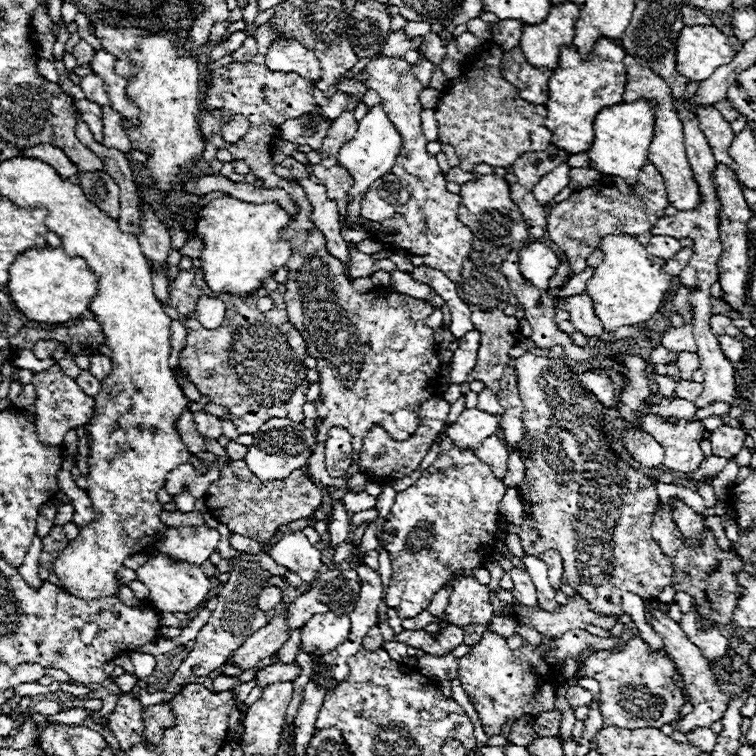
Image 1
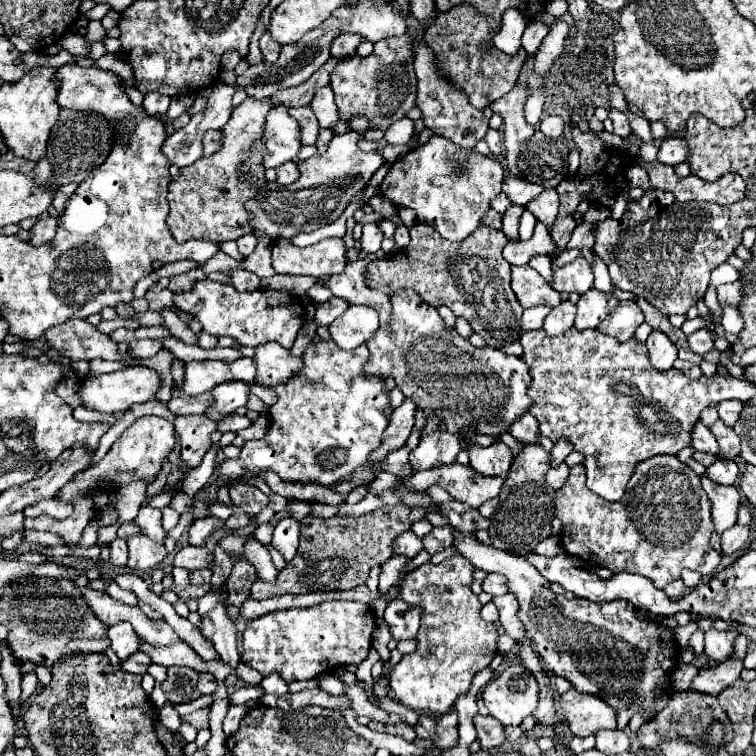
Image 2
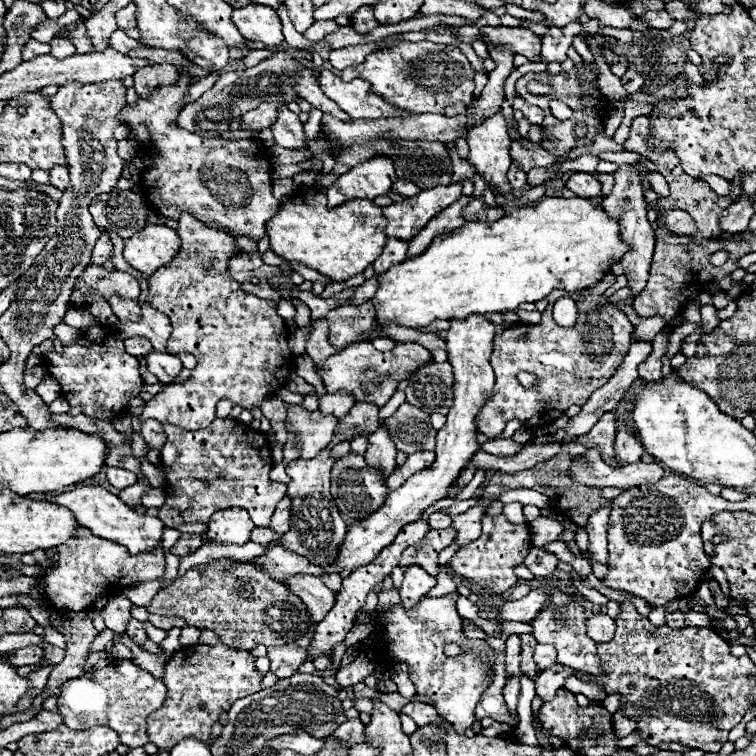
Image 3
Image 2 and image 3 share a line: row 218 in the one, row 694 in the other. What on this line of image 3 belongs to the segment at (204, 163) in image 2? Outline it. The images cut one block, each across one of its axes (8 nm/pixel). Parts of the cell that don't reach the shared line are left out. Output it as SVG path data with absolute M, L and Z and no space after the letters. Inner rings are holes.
M226 644L180 648L172 654L162 678L168 688L164 706L148 716L146 732L150 742L166 752L188 736L206 742L210 738L210 726L218 722L220 714L228 712L236 700L258 692L260 680L262 674L254 670L254 658L246 650L234 650Z

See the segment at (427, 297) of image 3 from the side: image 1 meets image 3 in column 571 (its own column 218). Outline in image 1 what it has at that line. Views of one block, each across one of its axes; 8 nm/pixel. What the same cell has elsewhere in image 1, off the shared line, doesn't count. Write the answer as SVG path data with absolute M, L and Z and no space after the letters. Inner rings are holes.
M224 196L206 204L196 214L196 234L204 244L200 260L208 288L236 296L246 296L262 288L262 284L272 278L292 254L288 242L280 240L280 230L288 220L288 212L274 202L252 204Z

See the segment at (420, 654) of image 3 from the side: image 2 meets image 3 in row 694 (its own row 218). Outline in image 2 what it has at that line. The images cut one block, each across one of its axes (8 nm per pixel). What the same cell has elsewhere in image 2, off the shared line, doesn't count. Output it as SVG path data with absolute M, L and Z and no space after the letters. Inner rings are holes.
M432 136L426 144L410 150L392 164L380 184L380 192L396 206L412 208L418 218L434 222L442 238L460 242L480 226L482 216L490 208L490 200L500 194L502 178L502 166L496 158L468 152L446 138ZM456 162L464 168L460 176L454 172Z

